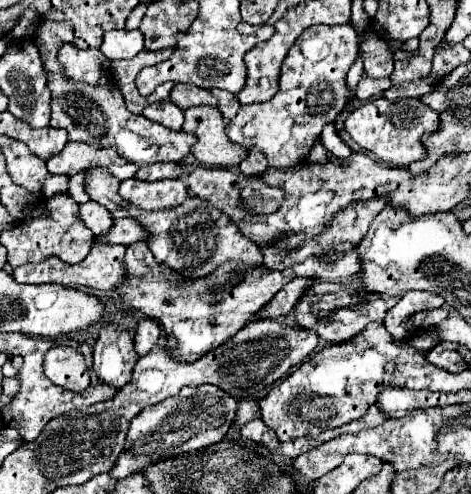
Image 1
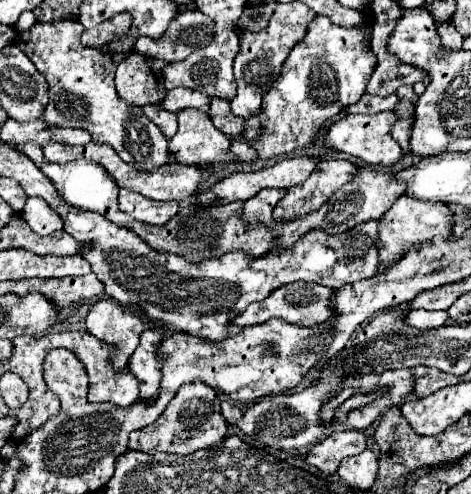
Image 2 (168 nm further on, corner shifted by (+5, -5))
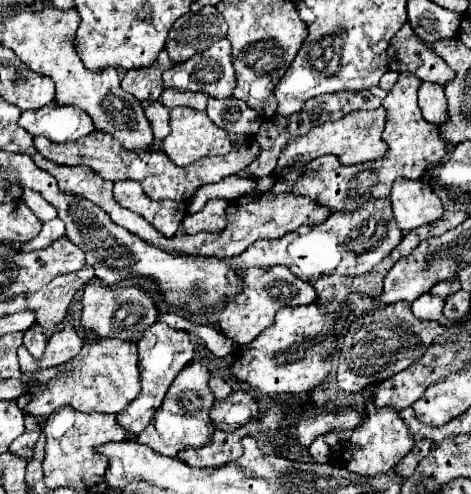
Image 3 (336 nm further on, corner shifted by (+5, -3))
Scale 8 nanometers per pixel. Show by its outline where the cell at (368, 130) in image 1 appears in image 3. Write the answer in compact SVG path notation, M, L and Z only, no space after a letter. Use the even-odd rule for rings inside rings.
M380 106L378 110L372 110L372 112L352 112L338 122L316 126L300 138L290 138L286 150L282 152L282 156L278 160L274 176L278 178L280 174L286 174L292 168L302 166L318 156L324 156L324 154L338 156L342 164L360 164L360 162L368 162L368 160L380 160L388 152L388 148L386 148L388 144L382 140L384 124L386 124L386 112Z

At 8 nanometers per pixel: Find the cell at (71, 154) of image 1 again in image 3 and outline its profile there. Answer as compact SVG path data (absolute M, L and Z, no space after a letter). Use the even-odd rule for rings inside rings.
M92 132L90 136L84 136L76 142L66 142L66 144L56 144L44 136L38 136L38 138L34 138L34 146L38 148L38 152L44 158L48 158L56 164L88 166L94 172L98 172L104 180L112 180L112 182L136 180L142 184L146 196L152 200L188 200L196 192L198 186L220 182L224 176L238 174L242 168L246 168L258 156L258 144L254 138L246 138L246 140L238 142L226 156L206 156L184 168L176 166L164 152L158 152L158 150L134 154L134 152L122 148L118 140L114 140L110 134L104 134L104 132Z

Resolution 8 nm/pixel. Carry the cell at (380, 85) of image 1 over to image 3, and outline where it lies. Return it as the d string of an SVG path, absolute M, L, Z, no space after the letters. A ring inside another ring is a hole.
M408 22L396 32L396 36L392 36L386 52L388 68L396 70L398 74L410 72L424 82L428 80L442 86L454 78L454 72L446 66L446 62L412 32Z

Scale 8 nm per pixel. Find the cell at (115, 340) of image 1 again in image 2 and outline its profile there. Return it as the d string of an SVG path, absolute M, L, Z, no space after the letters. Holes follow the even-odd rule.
M98 300L86 314L86 332L118 348L118 356L112 358L116 368L124 368L128 364L128 358L140 342L142 330L142 316L114 300Z

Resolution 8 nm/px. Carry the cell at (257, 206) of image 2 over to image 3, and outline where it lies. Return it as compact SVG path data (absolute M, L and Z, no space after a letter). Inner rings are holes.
M400 74L398 82L392 86L388 96L382 100L382 106L388 114L386 128L384 128L384 140L388 142L388 152L384 158L372 160L368 164L346 166L346 164L340 164L336 156L326 154L278 178L270 194L274 196L278 194L310 196L318 204L324 204L324 208L328 208L330 212L356 212L360 204L368 200L388 198L396 178L416 180L426 168L430 168L432 164L440 164L446 154L446 142L440 138L438 128L426 122L420 112L418 98L416 98L418 86L420 86L420 80L416 76Z

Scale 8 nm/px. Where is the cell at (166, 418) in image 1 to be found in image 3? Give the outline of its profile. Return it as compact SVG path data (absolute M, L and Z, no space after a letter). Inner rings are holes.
M200 362L188 364L188 368L184 368L176 376L172 386L168 388L168 396L164 398L164 404L160 406L160 412L156 412L152 424L148 424L148 428L140 432L140 436L136 436L136 442L146 444L154 452L168 458L176 458L184 448L202 448L202 444L208 444L212 432L216 430L208 416L214 404L214 396L208 388L208 378L210 372L204 364Z

